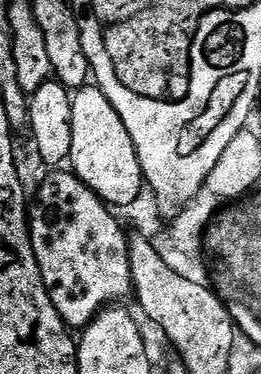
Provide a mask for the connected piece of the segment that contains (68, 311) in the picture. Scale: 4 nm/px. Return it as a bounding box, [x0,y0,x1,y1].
[28,170,131,330]

